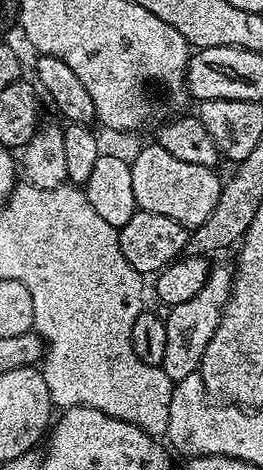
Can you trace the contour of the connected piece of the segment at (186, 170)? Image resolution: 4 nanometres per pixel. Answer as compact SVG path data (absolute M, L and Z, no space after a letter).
M152 142L149 148L142 149L136 157L131 157L130 163L136 207L141 212L166 214L166 218L174 218L174 222L191 230L206 222L214 206L218 206L221 177L216 177L217 173L206 166L194 166L194 162L181 162L159 142Z

